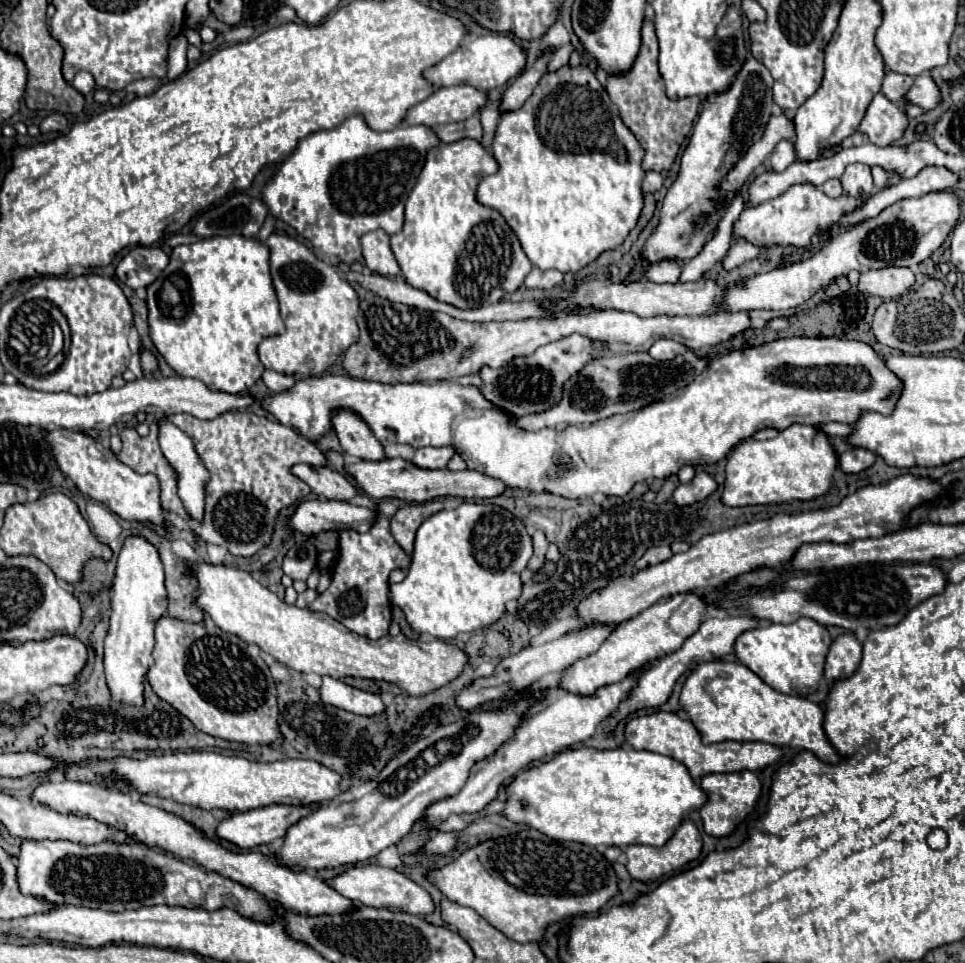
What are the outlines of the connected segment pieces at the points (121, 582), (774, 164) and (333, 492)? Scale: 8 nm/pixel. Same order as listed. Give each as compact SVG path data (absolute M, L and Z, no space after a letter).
M127 537L117 559L111 599L111 627L105 637L105 675L107 685L115 701L129 705L143 705L143 681L145 671L151 667L151 649L155 645L153 627L155 621L167 611L165 573L159 559L157 545L145 537Z
M787 139L779 141L777 147L773 149L773 153L769 155L769 165L773 171L785 171L791 163L795 163L797 157L795 157L795 145Z
M293 465L291 473L297 475L301 481L305 481L313 493L325 499L335 499L335 501L349 501L351 497L357 495L357 489L337 471L329 469L327 465L323 469L313 467L313 465Z

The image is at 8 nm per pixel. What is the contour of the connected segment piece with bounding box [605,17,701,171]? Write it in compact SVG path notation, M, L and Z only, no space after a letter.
M649 17L643 21L643 31L641 31L641 49L625 73L609 73L605 81L605 89L619 109L619 117L623 123L635 133L639 139L641 147L645 149L645 159L643 159L643 169L645 171L667 171L675 163L675 157L679 153L681 143L693 129L693 121L699 113L701 99L699 97L685 97L671 101L665 93L665 83L661 79L659 67L657 67L657 37L655 37L655 25Z

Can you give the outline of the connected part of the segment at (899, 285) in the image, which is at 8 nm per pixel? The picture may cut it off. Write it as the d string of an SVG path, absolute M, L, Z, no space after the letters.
M883 267L883 269L871 269L867 273L861 273L857 289L861 293L877 295L883 299L895 299L903 295L907 289L911 289L915 283L915 275L909 267Z

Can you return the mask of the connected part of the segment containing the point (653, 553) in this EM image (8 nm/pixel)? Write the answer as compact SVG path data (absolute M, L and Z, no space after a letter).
M657 545L657 547L651 547L647 549L647 553L643 553L643 557L635 563L635 569L645 569L649 565L657 565L661 561L667 561L671 557L671 549L665 547L665 545Z

